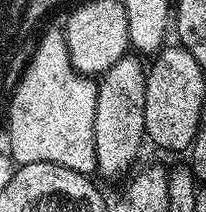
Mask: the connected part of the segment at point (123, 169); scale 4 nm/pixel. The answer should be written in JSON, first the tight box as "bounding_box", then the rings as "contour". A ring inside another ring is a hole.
{"bounding_box":[94,53,147,180],"contour":[[[129,53],[114,61],[114,65],[99,76],[94,105],[94,153],[97,176],[123,180],[137,166],[136,158],[140,155],[140,146],[145,146],[146,143],[144,126],[147,76],[145,60],[136,53]]]}

